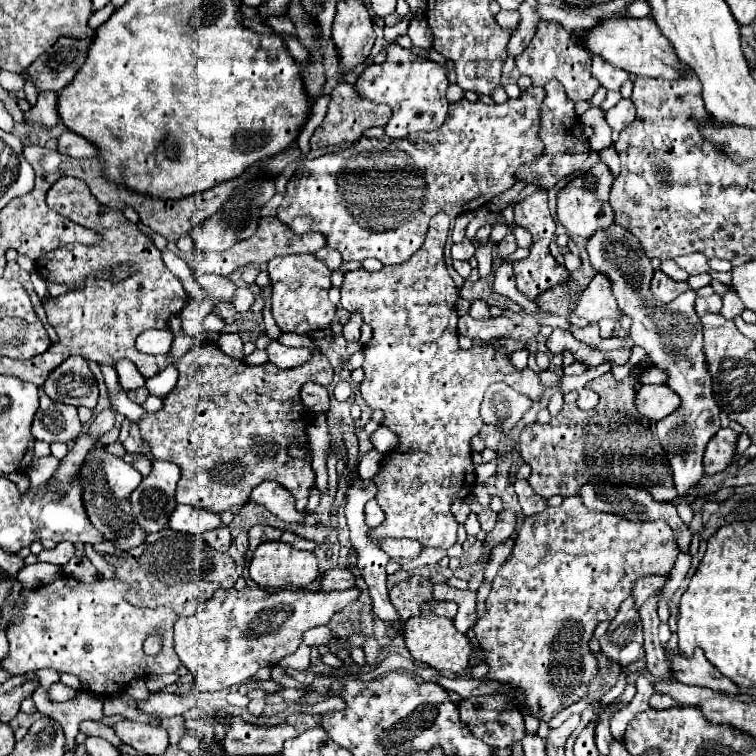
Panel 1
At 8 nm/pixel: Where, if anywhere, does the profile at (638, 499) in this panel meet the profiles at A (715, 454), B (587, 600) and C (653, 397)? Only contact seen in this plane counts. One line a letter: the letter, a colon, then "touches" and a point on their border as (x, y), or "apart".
A: apart
B: touches (633, 520)
C: apart

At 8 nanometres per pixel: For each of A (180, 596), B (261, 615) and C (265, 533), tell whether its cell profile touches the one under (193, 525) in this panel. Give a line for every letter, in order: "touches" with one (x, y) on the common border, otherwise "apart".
A: touches (184, 532)
B: apart
C: apart

